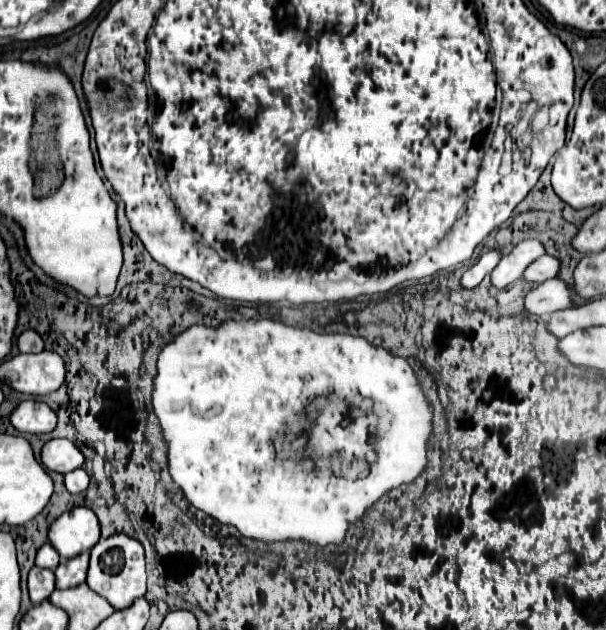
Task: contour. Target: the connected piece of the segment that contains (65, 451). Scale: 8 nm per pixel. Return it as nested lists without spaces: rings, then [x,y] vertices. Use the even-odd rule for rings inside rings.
[[[50,439],[42,447],[42,463],[50,471],[68,473],[84,463],[82,451],[68,439]]]

